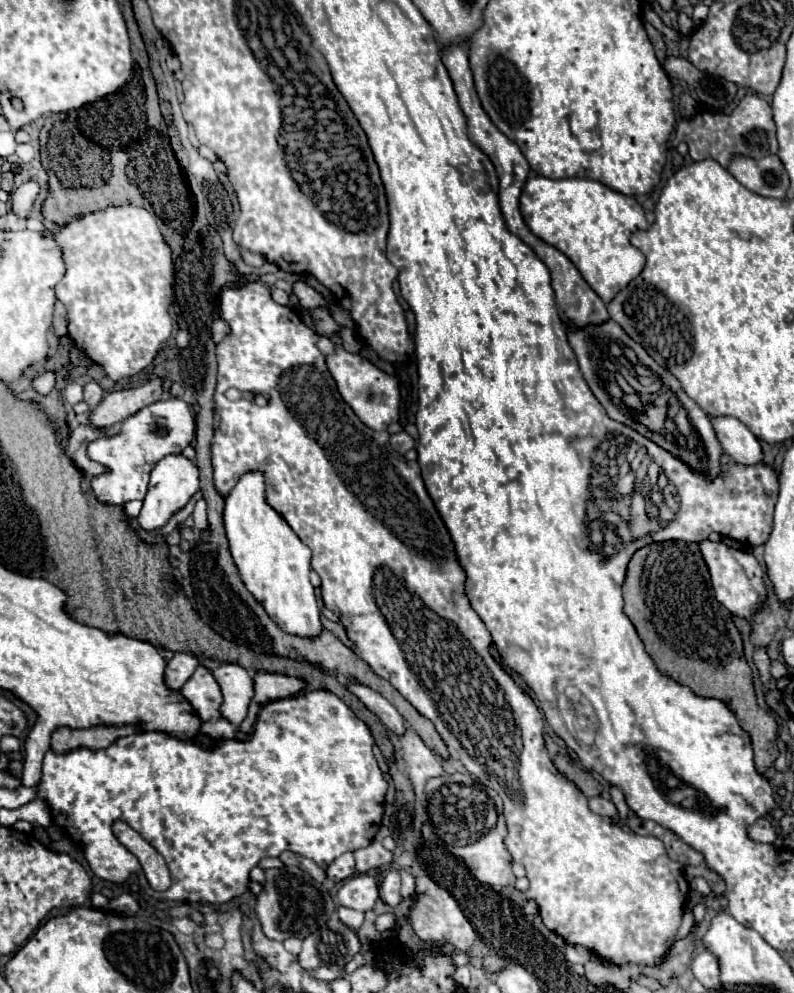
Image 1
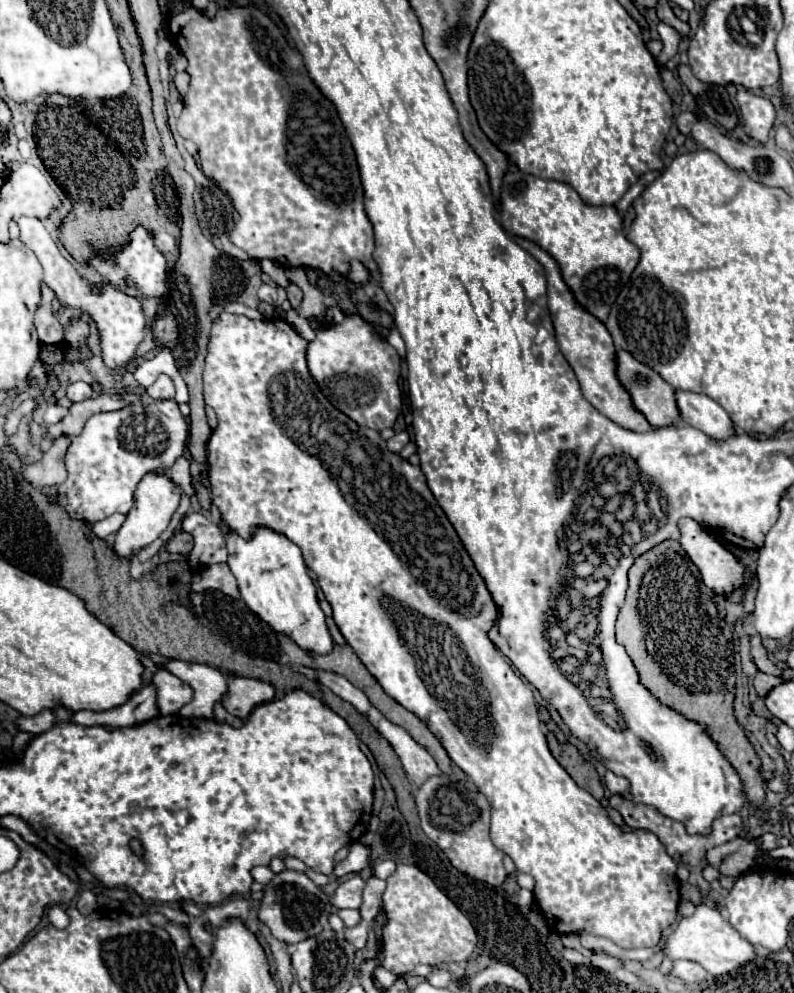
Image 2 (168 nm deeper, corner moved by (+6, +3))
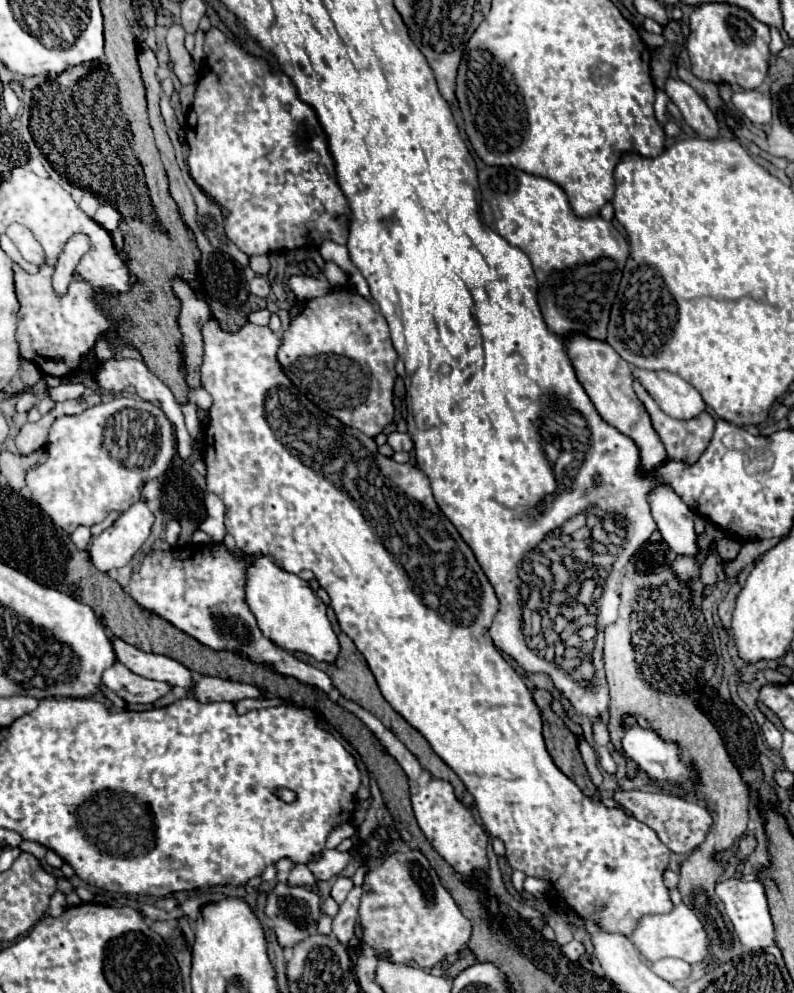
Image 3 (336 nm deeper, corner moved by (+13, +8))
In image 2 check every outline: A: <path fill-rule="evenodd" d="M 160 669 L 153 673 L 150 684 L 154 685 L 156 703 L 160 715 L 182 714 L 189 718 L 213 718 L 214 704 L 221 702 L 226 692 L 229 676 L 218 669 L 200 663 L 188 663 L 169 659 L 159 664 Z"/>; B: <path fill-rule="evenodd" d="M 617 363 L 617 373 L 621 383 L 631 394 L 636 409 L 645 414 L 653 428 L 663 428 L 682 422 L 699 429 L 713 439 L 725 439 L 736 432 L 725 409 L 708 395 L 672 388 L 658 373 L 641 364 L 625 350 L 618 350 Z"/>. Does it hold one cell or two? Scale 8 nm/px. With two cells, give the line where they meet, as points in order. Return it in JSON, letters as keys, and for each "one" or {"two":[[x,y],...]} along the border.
{"A":{"two":[[160,668],[171,672],[192,690],[192,698],[179,711],[180,713]]},"B":{"two":[[676,389],[673,393],[673,398],[678,415],[682,421]]}}

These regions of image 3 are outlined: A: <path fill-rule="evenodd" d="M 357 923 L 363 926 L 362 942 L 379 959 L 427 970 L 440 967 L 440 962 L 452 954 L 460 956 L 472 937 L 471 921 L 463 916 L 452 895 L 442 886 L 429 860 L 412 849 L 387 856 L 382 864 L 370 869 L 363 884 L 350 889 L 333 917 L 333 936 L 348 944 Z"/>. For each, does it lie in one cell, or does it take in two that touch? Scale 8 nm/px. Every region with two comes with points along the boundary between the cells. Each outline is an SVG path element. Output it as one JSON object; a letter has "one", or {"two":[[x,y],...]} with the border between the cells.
{"A":{"two":[[362,885],[358,904],[359,922]]}}

